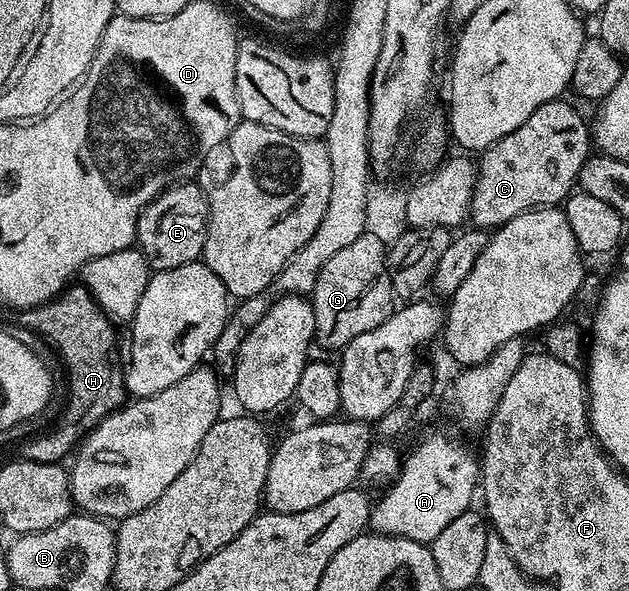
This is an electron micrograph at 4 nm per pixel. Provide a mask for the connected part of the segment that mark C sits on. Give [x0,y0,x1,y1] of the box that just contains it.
[469,98,591,229]

